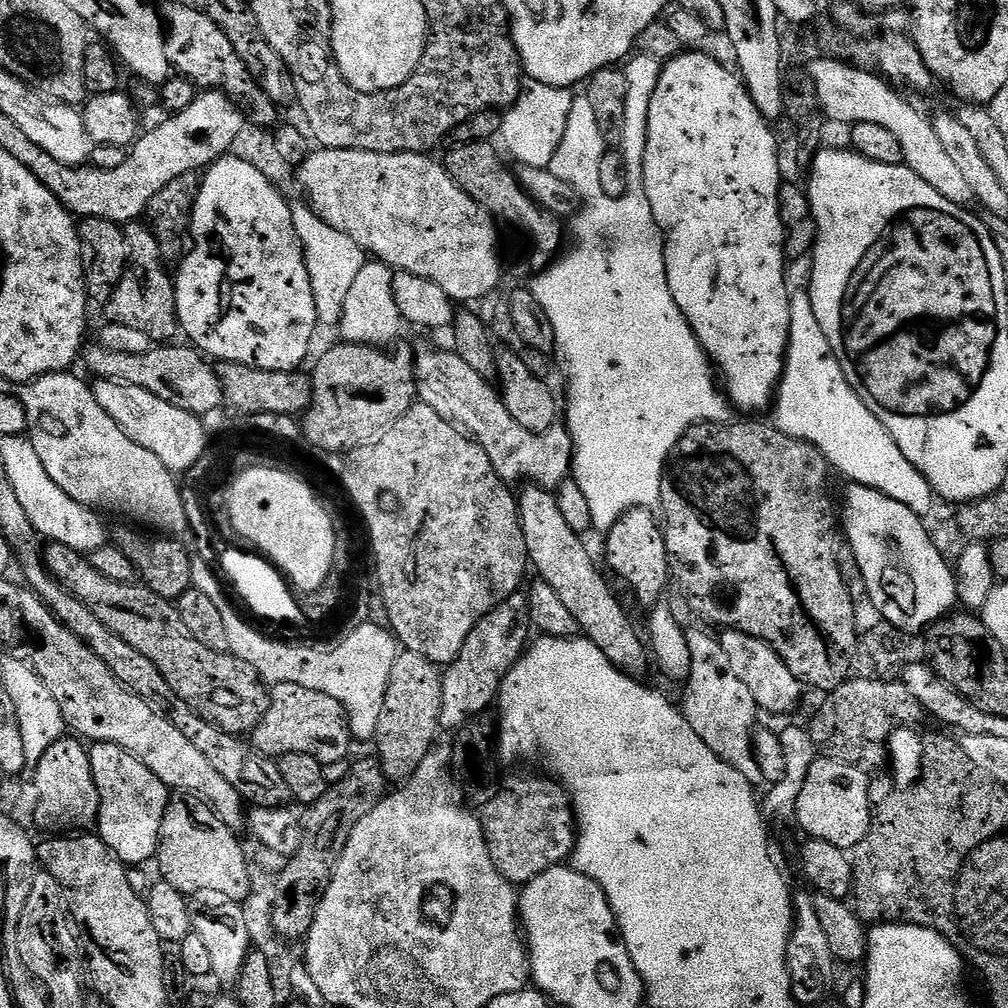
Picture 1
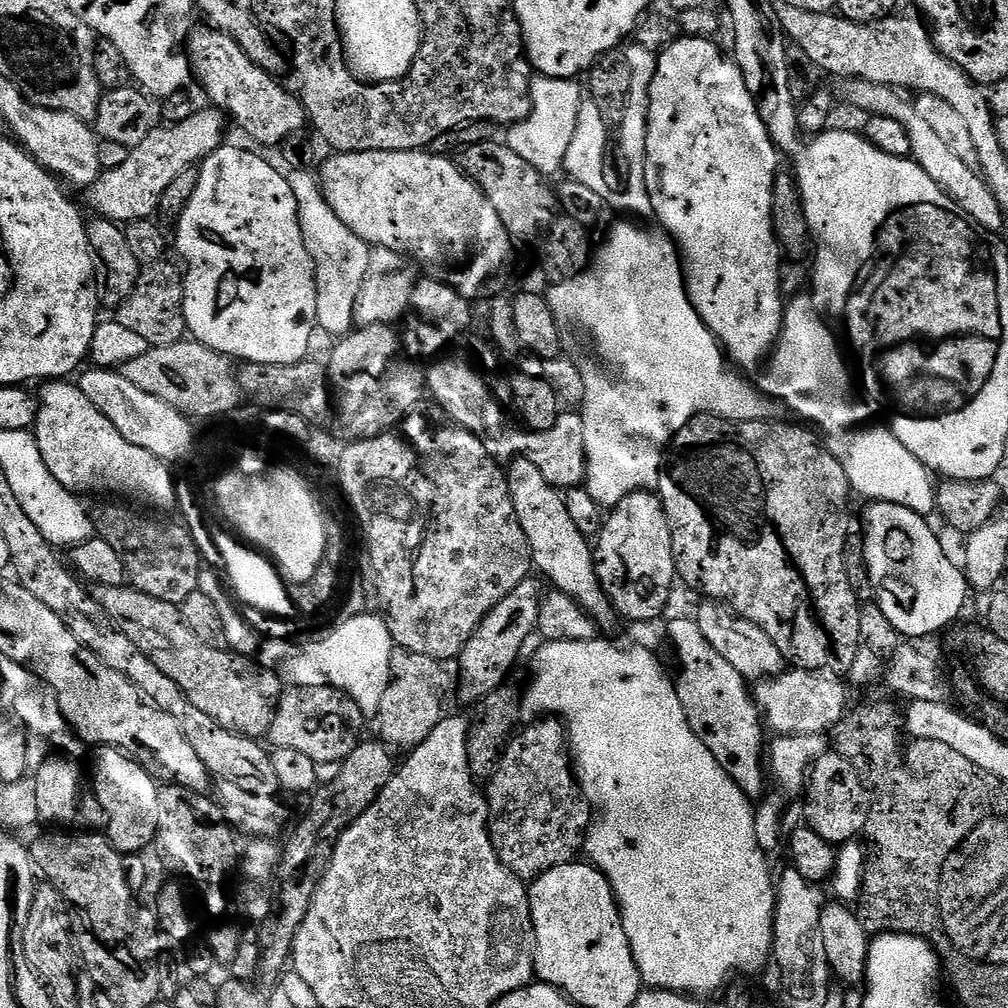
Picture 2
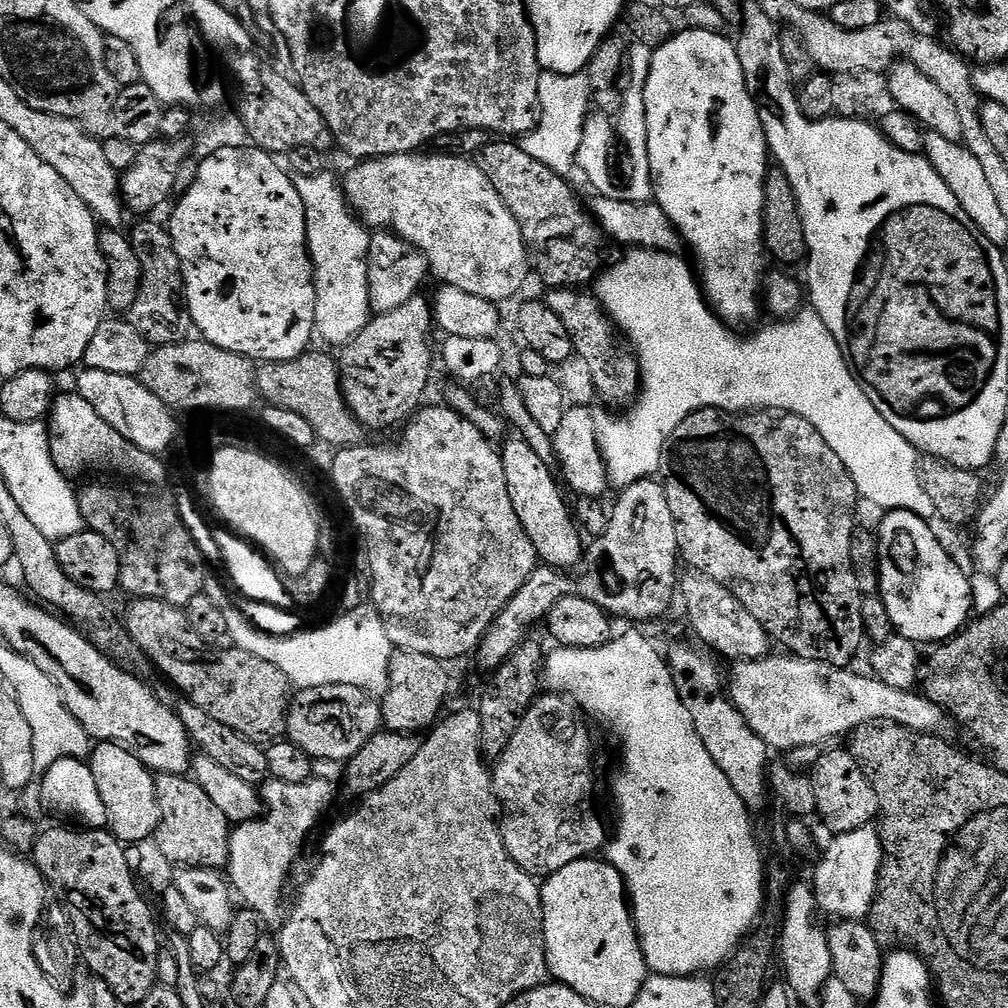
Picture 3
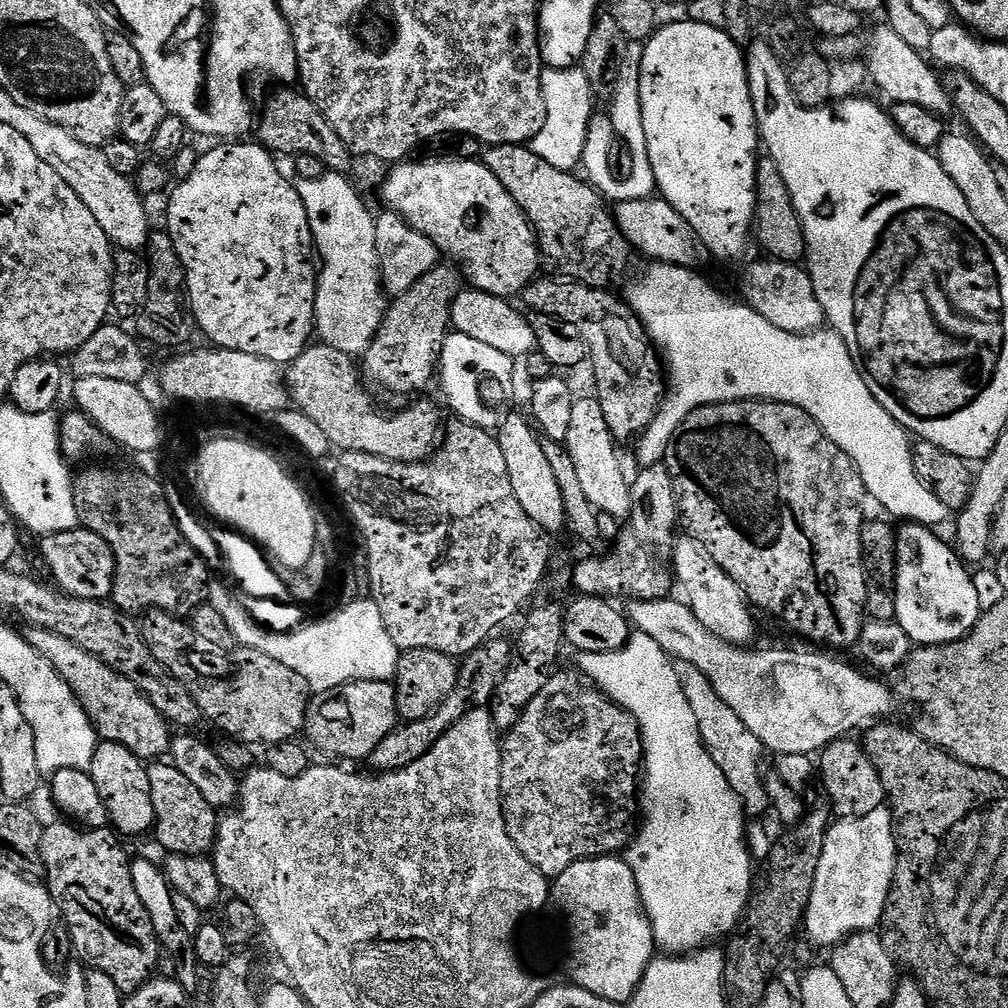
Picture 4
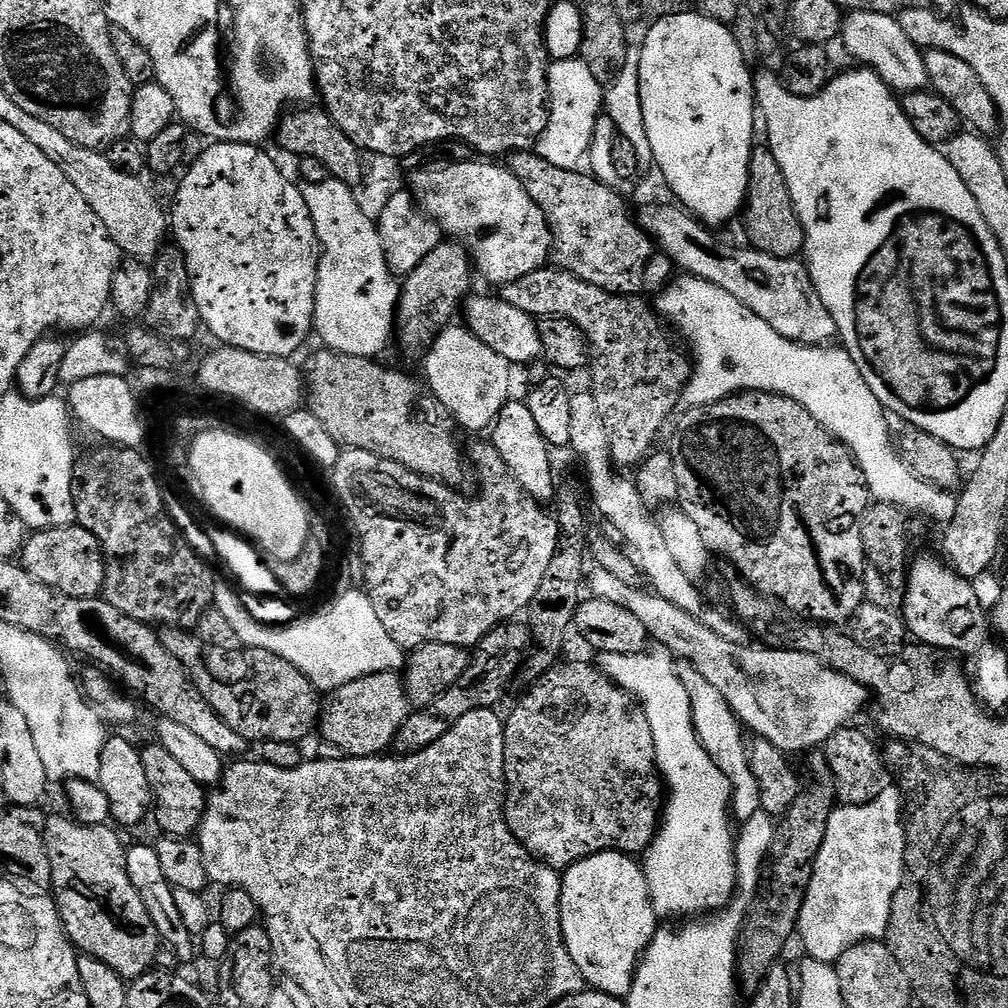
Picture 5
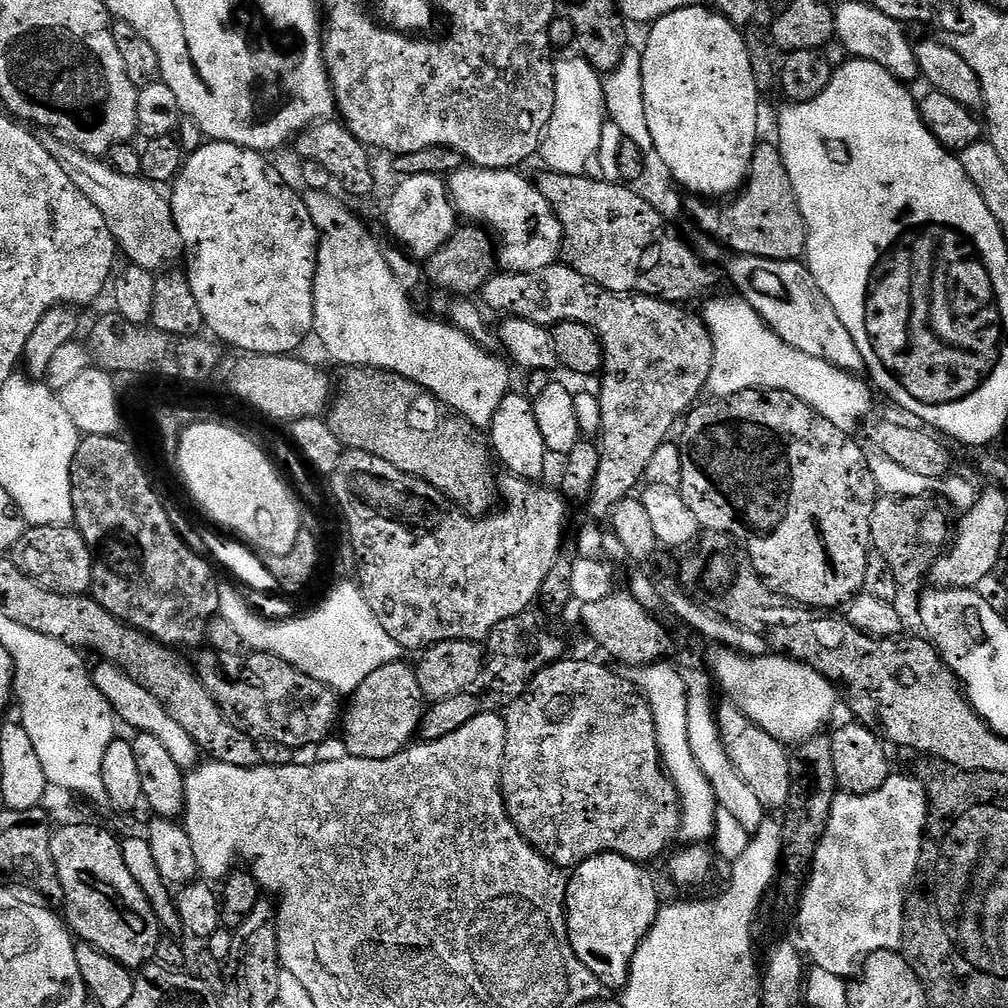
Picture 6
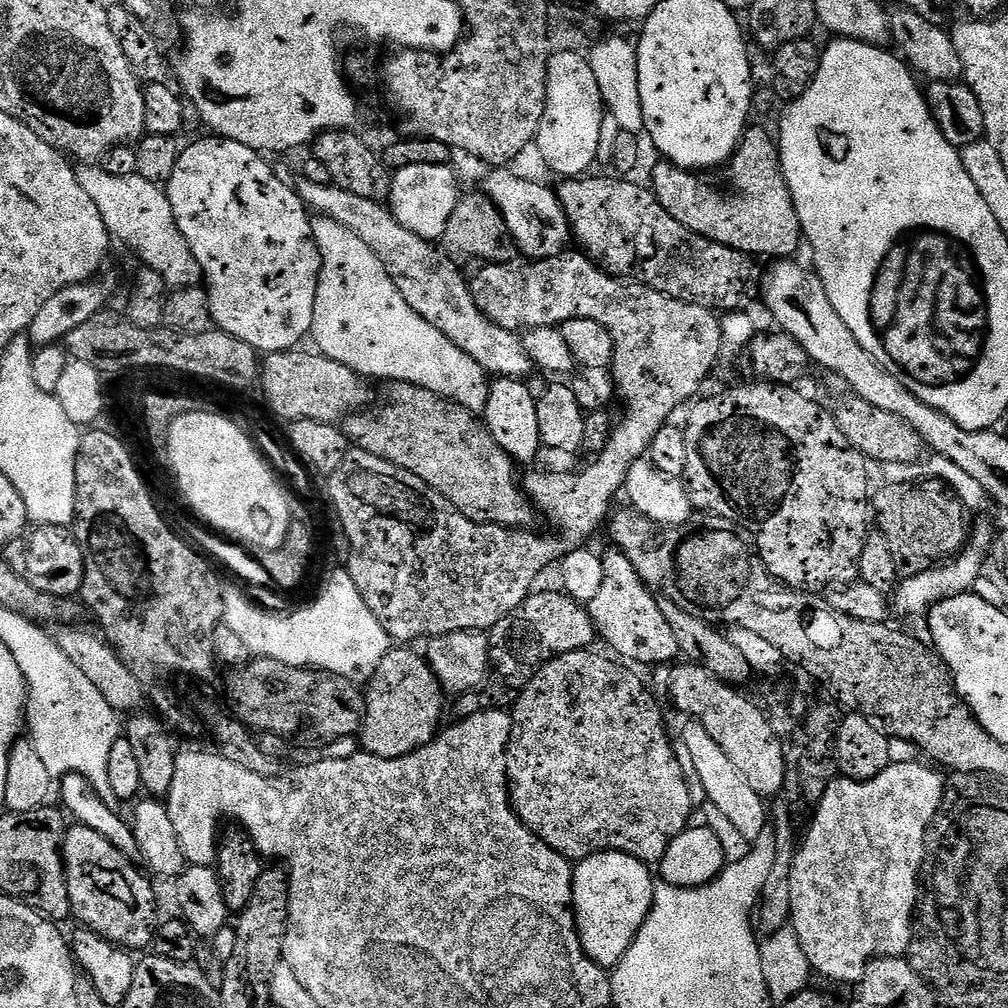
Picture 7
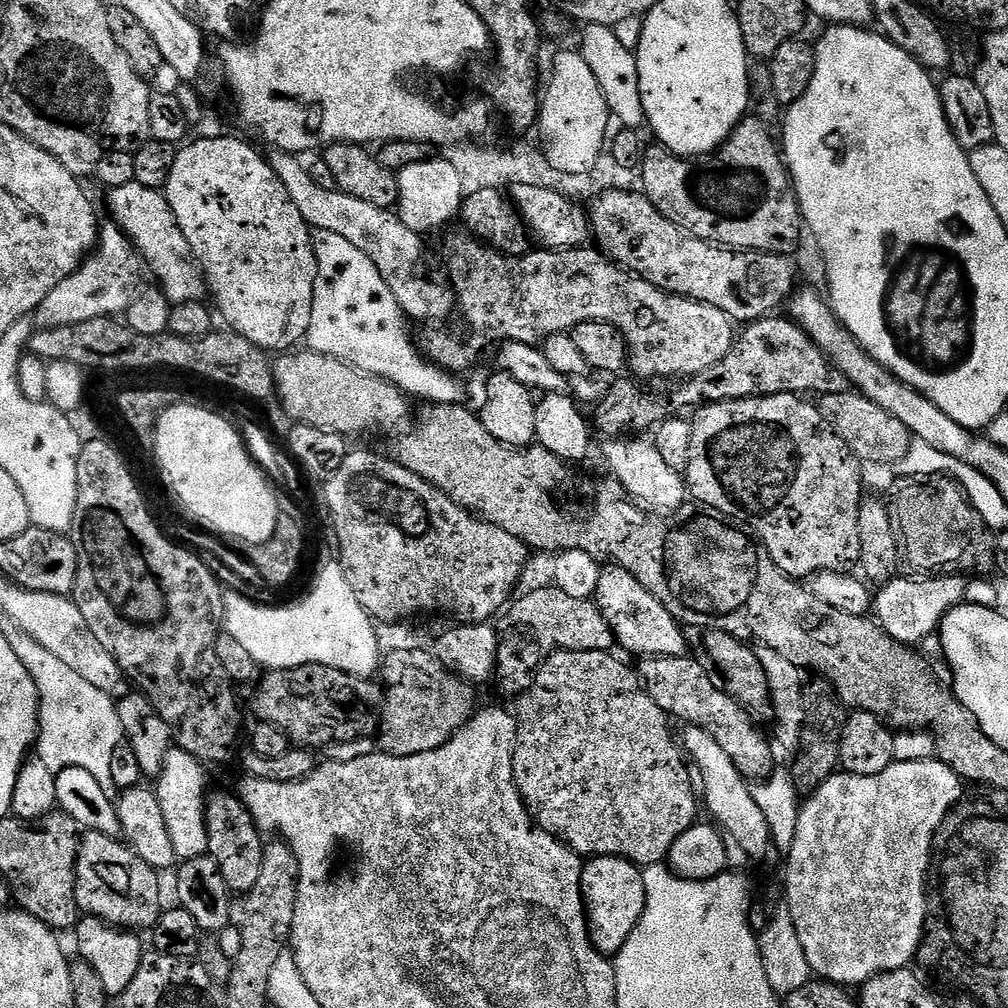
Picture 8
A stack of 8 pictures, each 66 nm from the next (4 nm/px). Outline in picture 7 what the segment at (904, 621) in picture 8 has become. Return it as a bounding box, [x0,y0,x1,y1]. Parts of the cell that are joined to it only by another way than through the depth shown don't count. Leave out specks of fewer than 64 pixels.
[894,520,994,617]

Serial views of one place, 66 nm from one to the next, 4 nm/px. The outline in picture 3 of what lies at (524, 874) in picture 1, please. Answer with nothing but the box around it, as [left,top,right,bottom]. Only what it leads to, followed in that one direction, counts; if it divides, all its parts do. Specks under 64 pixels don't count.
[492,694,610,878]

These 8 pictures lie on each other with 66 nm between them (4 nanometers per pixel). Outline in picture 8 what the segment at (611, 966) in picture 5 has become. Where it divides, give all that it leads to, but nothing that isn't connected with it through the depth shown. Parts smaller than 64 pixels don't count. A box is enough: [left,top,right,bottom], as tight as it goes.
[580,856,646,957]

